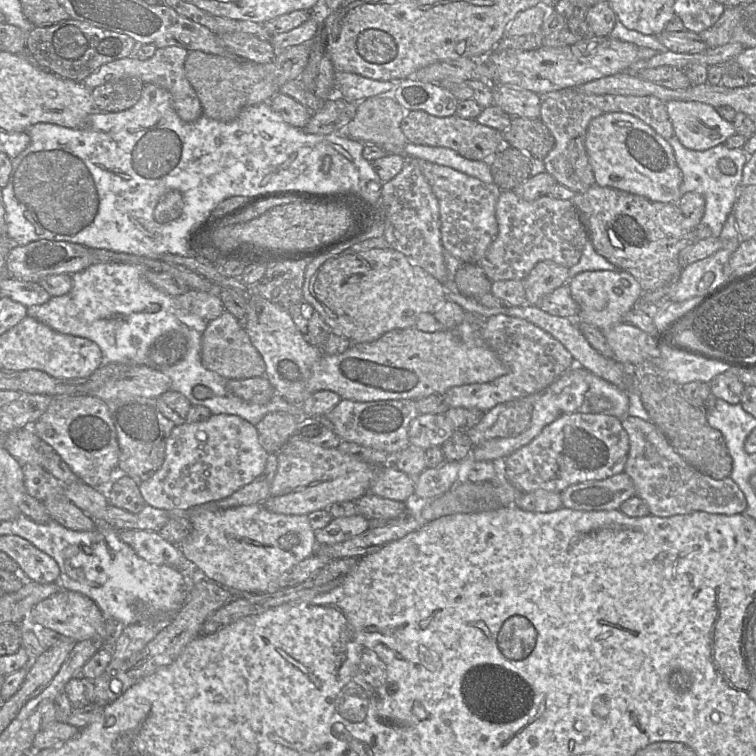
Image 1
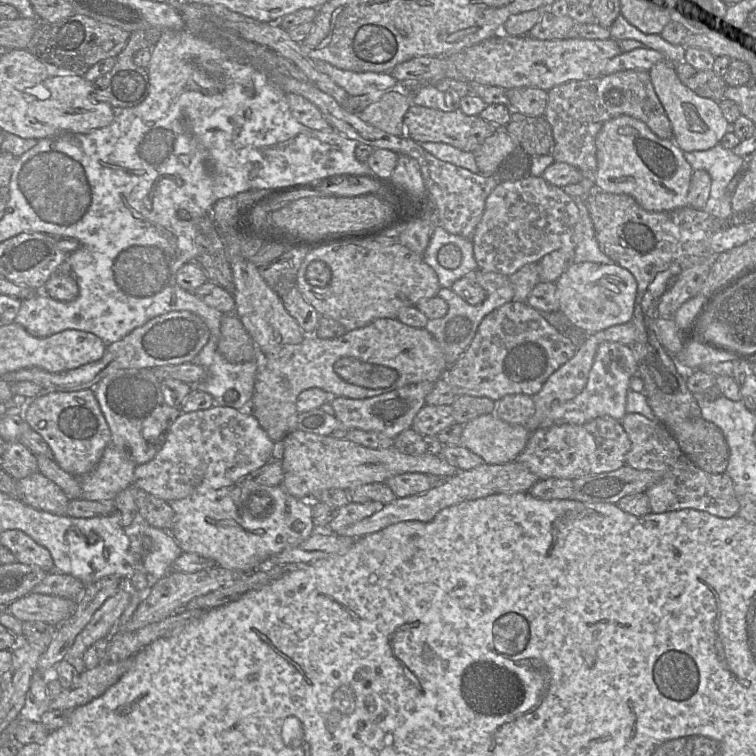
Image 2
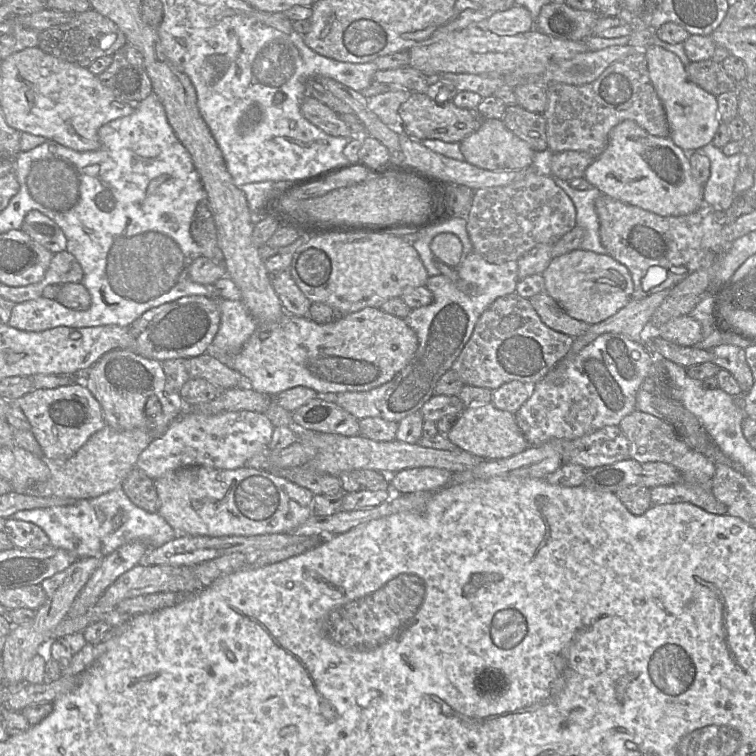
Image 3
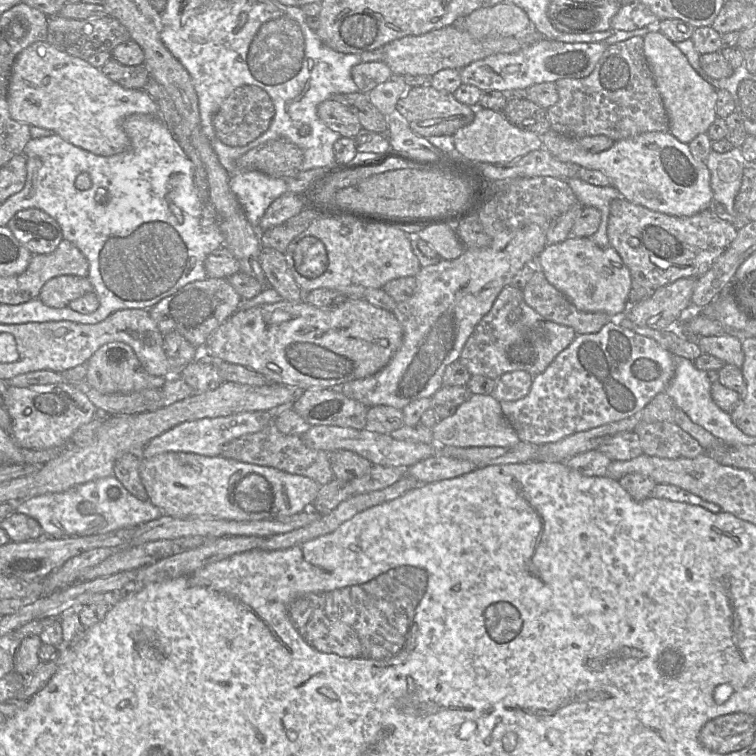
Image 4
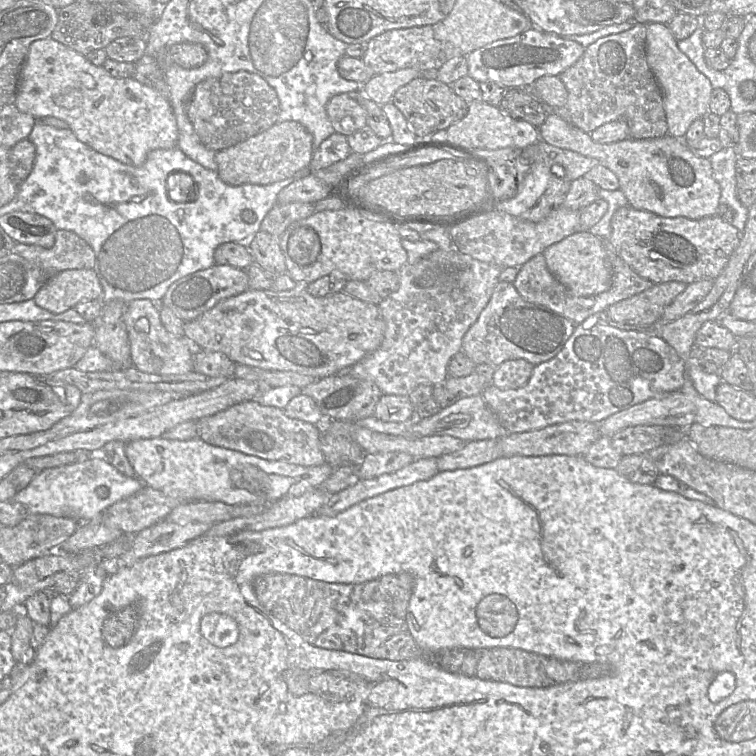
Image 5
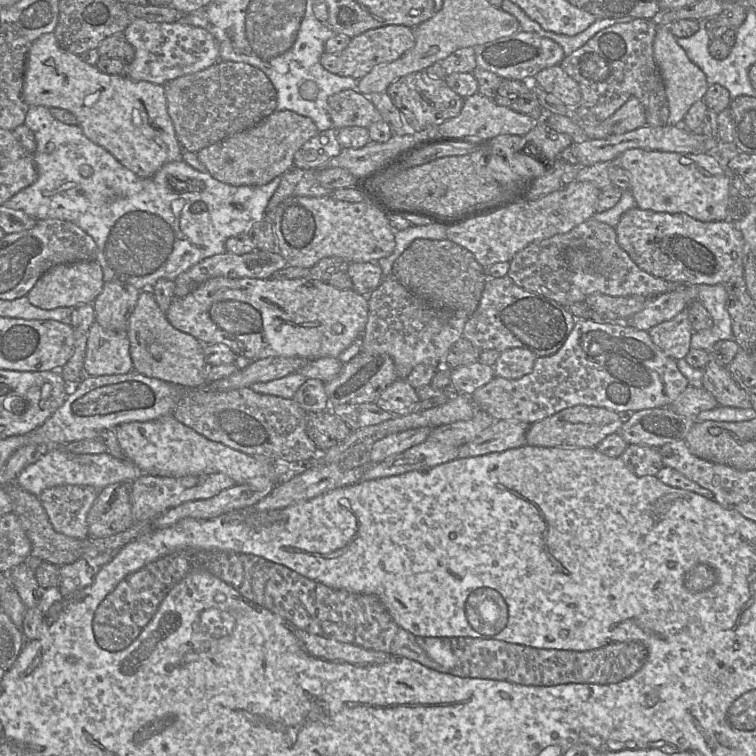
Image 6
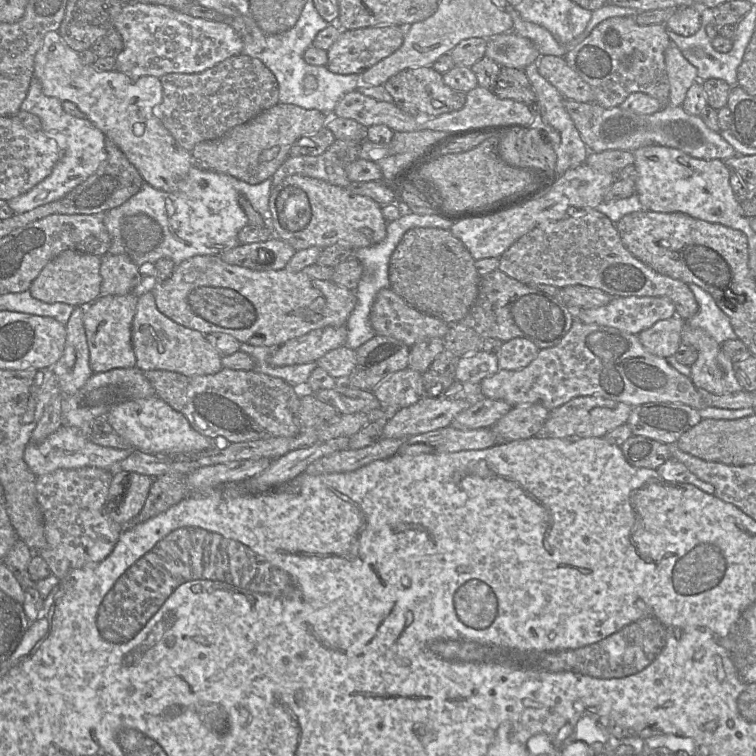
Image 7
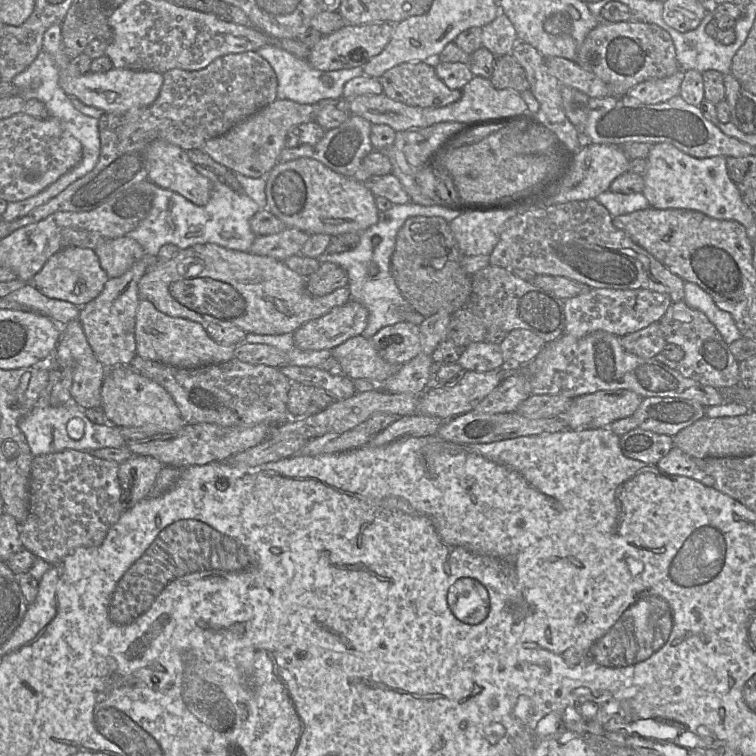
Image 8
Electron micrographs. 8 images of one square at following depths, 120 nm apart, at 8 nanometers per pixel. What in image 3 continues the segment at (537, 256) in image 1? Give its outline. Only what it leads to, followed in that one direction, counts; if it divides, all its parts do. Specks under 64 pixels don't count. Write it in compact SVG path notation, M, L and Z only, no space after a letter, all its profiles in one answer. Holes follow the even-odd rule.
M530 173L509 185L474 190L472 206L466 221L473 250L489 263L502 264L518 260L538 244L555 244L576 226L576 208L570 197L555 183L553 176Z

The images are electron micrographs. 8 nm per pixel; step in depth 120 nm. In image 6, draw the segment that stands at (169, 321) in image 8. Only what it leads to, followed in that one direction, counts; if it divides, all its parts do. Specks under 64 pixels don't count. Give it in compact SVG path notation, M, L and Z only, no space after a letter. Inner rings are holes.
M150 289L140 291L128 320L127 336L133 370L136 372L185 388L197 388L207 384L209 366L204 359L204 345L192 335L170 324Z

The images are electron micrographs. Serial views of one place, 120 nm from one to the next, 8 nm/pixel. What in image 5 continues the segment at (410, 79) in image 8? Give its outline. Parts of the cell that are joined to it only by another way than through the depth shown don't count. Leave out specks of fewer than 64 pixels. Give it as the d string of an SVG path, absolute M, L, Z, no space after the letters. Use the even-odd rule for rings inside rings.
M417 77L399 88L391 102L399 109L419 139L428 139L431 134L439 130L446 130L452 124L460 121L468 111L468 103L457 96L450 85L436 79L422 77Z

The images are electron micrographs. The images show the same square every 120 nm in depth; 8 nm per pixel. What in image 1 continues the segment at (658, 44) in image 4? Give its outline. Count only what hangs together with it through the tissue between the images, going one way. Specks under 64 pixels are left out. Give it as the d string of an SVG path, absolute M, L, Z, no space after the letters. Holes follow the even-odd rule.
M671 100L665 106L674 136L687 149L705 151L736 134L732 122L723 119L716 108L709 104Z

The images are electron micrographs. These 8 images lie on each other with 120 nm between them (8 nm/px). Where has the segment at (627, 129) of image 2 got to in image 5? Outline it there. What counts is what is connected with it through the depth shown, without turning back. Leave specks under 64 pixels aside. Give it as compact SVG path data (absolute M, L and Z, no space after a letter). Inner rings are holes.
M549 111L538 132L540 140L547 144L595 158L600 165L610 169L619 180L619 189L634 209L662 217L681 216L691 220L718 214L721 189L714 179L709 159L694 155L686 145L670 135L600 144L592 140L590 133L571 125L553 111Z

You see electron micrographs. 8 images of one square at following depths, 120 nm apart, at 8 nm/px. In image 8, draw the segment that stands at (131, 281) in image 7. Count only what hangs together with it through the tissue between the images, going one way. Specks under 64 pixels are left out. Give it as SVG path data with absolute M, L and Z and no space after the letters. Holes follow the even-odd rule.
M127 235L101 240L94 251L109 278L123 275L145 255L142 246Z

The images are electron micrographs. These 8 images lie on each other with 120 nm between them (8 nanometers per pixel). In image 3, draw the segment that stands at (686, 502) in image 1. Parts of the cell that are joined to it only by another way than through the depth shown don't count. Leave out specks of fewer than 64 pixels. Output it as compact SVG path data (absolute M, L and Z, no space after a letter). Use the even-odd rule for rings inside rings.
M634 410L621 420L619 426L630 442L631 459L642 463L664 462L674 466L681 474L682 480L678 483L651 488L652 505L689 502L710 513L727 514L727 507L718 501L712 492L715 473L714 461L705 454L690 448L680 437L675 427L666 419Z

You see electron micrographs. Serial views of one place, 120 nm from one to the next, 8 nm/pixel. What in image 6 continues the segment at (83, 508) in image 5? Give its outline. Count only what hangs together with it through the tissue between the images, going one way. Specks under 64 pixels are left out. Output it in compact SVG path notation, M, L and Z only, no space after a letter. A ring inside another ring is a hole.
M65 446L50 448L38 461L27 466L16 479L24 490L39 497L47 488L61 485L91 486L99 491L108 485L120 482L134 482L141 475L139 469L127 458L118 459L107 452L101 454L76 454Z

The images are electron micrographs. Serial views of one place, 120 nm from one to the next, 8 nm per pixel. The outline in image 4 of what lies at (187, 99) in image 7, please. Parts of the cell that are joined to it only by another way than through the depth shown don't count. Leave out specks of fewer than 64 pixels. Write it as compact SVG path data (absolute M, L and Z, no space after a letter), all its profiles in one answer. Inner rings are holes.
M242 85L231 92L221 103L212 123L216 137L227 146L245 146L263 134L275 114L268 93L256 85Z

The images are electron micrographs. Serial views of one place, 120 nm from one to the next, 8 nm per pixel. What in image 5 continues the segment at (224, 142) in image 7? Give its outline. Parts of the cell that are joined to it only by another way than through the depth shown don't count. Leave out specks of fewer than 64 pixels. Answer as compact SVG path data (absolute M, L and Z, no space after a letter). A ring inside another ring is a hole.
M276 122L267 130L215 153L218 176L226 184L267 185L298 176L307 170L312 157L312 135L299 122Z

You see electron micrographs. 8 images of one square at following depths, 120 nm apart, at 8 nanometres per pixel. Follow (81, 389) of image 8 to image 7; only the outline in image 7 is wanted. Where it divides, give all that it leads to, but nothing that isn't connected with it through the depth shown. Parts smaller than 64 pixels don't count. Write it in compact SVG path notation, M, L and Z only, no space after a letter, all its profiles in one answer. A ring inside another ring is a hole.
M76 306L67 322L66 343L61 358L53 365L60 392L73 395L81 389L93 371L84 328L85 307Z

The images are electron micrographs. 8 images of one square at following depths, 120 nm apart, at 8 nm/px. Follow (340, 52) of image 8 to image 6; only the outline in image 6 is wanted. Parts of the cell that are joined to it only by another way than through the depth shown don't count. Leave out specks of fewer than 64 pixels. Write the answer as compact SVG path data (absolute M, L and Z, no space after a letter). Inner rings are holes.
M403 25L367 30L350 38L347 47L339 54L341 70L338 75L359 80L375 66L401 57L414 43L414 29Z

